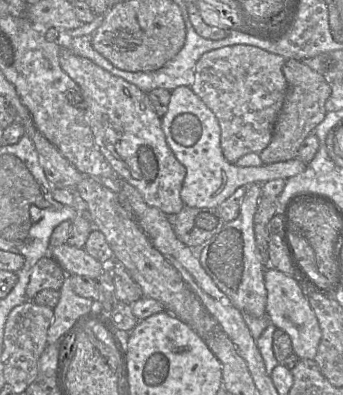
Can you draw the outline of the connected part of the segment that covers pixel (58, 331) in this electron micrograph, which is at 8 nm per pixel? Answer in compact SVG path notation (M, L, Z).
M67 275L59 290L59 302L53 309L54 315L47 333L48 345L56 344L77 322L99 310L99 302L80 297L73 291L70 279Z

